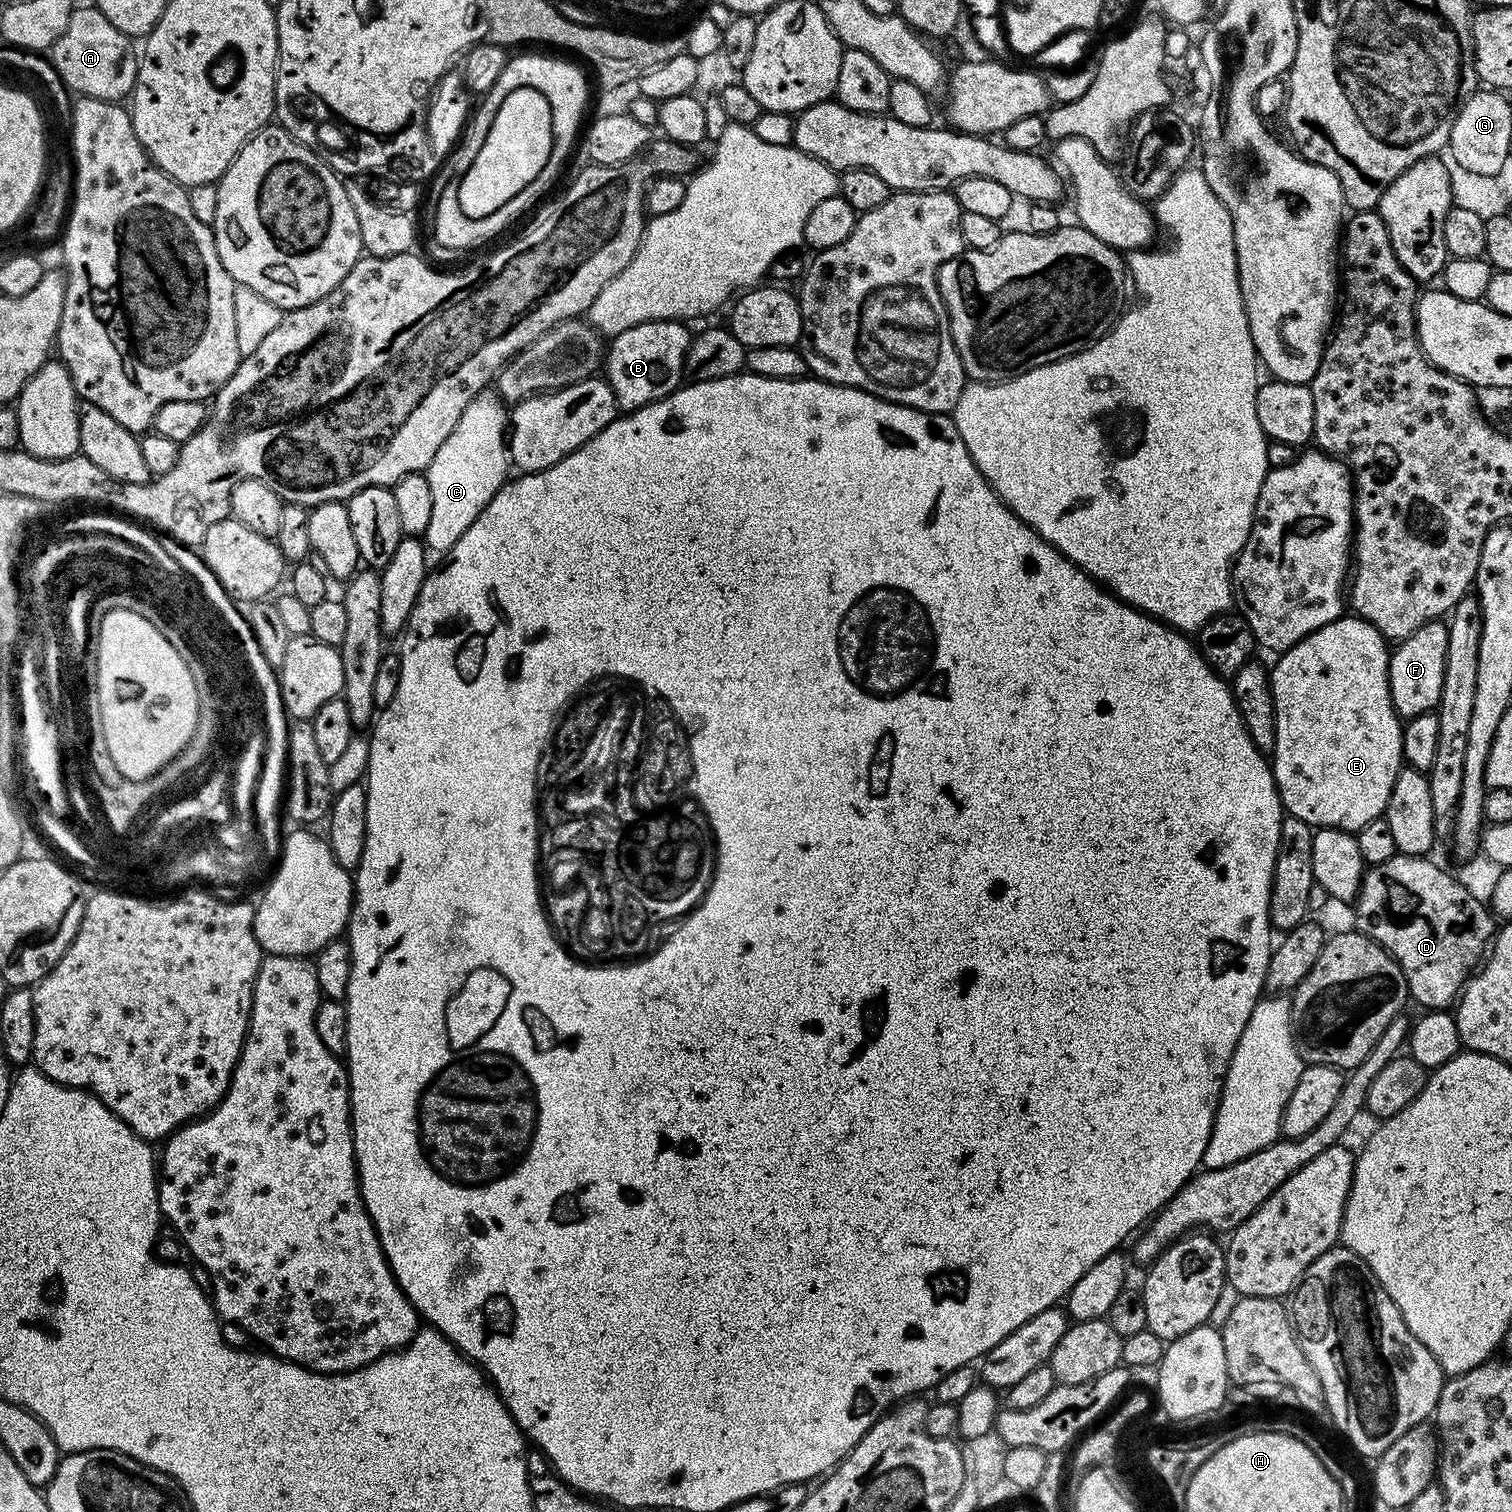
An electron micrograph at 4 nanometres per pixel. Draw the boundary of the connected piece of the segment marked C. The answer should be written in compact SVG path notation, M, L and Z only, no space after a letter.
M488 395L475 396L470 406L466 406L462 418L458 418L458 426L454 426L454 434L450 434L450 438L442 442L442 450L434 454L434 462L427 470L430 494L434 498L434 510L430 514L430 526L426 526L422 539L433 553L436 551L447 554L452 551L458 538L466 534L468 527L491 502L509 475L506 404L499 395Z

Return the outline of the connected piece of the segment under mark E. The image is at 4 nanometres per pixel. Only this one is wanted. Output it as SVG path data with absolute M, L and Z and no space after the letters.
M1345 614L1339 620L1322 626L1312 632L1304 640L1299 640L1293 648L1279 653L1277 662L1270 668L1270 683L1272 685L1272 701L1276 711L1276 751L1271 757L1272 773L1276 779L1276 788L1280 791L1280 801L1284 804L1284 811L1294 818L1302 818L1302 822L1316 828L1340 828L1343 832L1357 833L1370 822L1381 819L1390 802L1390 790L1394 790L1394 782L1398 778L1404 764L1402 754L1401 717L1396 715L1392 699L1390 698L1390 682L1388 681L1388 657L1390 655L1389 641L1370 622L1360 619L1355 614Z

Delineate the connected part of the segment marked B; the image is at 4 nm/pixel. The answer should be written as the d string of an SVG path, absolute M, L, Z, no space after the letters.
M651 320L611 337L602 361L602 376L608 381L621 409L641 408L653 400L666 398L681 387L688 349L694 339L693 333L688 333L688 326L678 320Z

